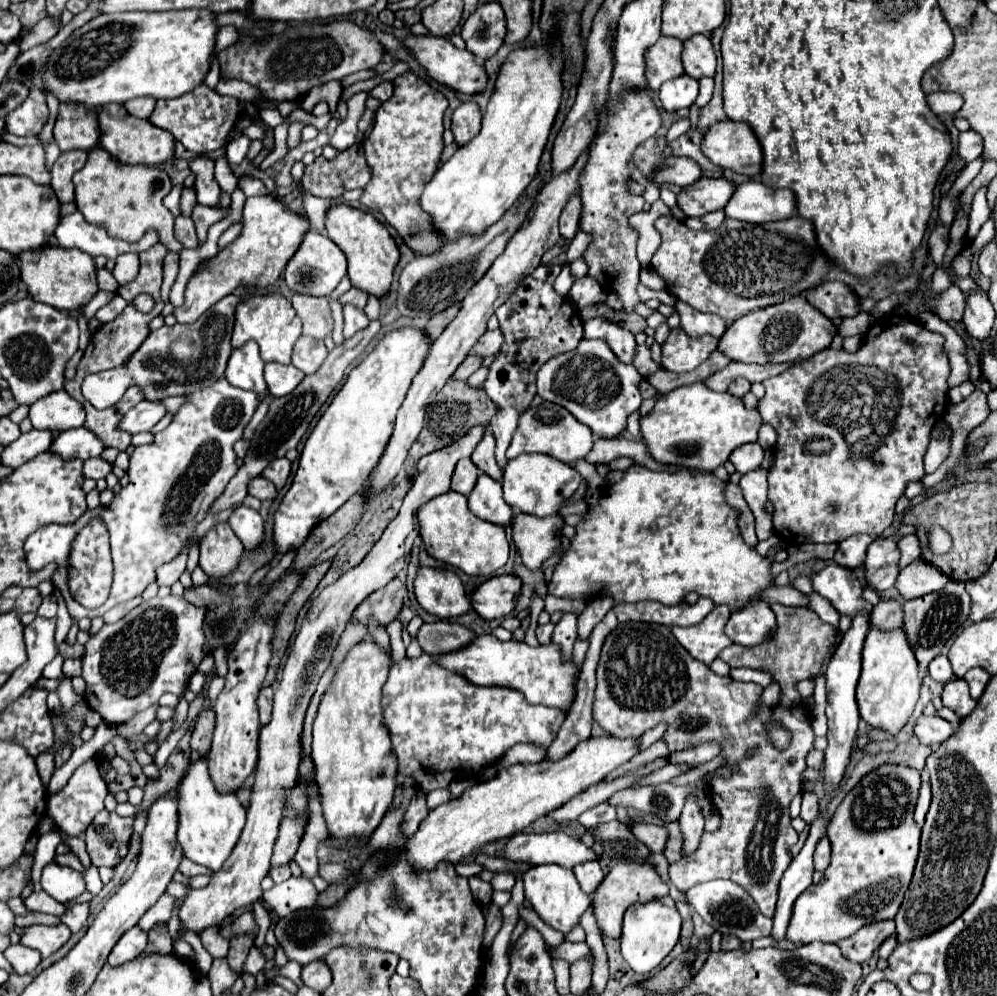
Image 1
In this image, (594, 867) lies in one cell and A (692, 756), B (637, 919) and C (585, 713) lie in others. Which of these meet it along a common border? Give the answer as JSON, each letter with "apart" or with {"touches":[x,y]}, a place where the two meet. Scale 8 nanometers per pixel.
{"A":"apart","B":"apart","C":"apart"}

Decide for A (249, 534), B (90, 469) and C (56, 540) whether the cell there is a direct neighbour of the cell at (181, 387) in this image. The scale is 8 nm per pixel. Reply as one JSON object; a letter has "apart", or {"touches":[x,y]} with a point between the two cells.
{"A":"apart","B":"apart","C":{"touches":[205,388]}}

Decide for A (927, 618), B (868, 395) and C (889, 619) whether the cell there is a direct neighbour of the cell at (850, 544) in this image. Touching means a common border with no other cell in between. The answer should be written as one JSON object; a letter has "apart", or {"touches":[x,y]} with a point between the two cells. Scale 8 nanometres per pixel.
{"A":"apart","B":{"touches":[858,534]},"C":"apart"}

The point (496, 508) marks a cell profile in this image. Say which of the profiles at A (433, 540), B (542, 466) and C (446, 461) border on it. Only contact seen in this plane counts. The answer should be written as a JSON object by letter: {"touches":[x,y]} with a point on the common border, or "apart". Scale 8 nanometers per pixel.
{"A":{"touches":[479,517]},"B":{"touches":[503,496]},"C":"apart"}

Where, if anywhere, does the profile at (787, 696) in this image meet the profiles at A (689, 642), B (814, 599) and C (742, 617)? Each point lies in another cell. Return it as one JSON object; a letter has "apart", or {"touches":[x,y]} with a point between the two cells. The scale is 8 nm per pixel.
{"A":{"touches":[724,648]},"B":{"touches":[819,618]},"C":{"touches":[768,638]}}

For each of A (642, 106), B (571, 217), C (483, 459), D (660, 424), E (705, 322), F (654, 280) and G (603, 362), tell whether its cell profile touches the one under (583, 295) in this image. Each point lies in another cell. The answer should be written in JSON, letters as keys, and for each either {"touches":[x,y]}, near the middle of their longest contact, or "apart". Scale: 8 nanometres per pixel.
{"A":{"touches":[598,283]},"B":"apart","C":"apart","D":"apart","E":"apart","F":"apart","G":"apart"}

